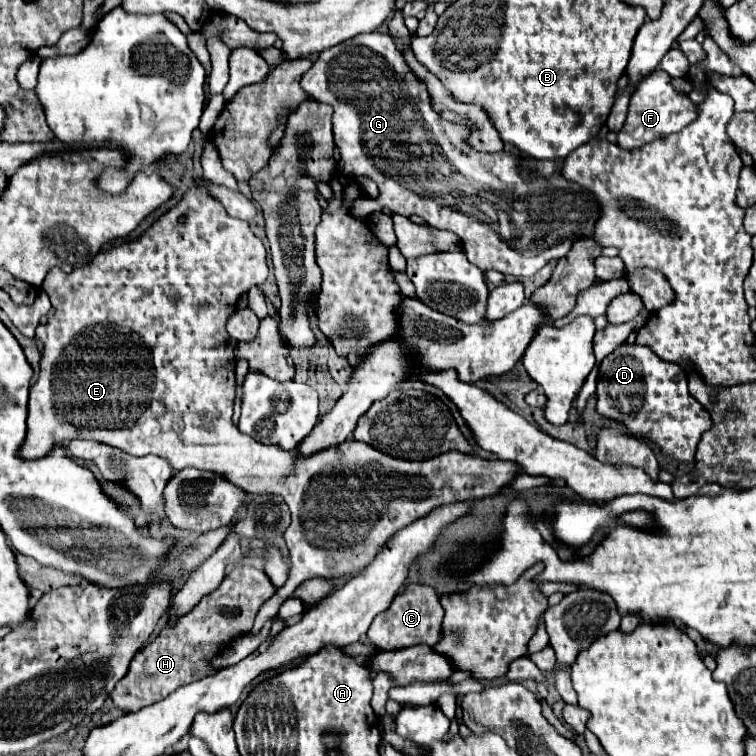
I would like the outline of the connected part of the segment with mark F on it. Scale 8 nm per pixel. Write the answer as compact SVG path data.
M656 69L640 81L636 93L632 95L626 123L618 133L618 145L620 149L640 149L652 139L664 139L664 135L680 131L684 125L692 123L692 119L696 119L696 103L672 87L672 77L666 71Z

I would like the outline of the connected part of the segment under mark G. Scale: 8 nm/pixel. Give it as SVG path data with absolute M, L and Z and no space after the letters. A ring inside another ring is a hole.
M356 35L356 47L352 47L350 39L322 51L310 71L302 75L302 89L312 99L334 107L334 143L342 153L338 169L352 179L366 175L378 185L380 195L376 199L359 202L358 198L354 202L353 216L367 217L384 209L404 217L418 215L428 225L454 233L468 259L482 271L494 269L516 279L534 275L548 261L564 257L572 249L572 243L592 235L596 219L600 219L600 205L590 191L584 191L584 187L564 179L560 173L550 179L532 173L522 175L520 159L524 155L514 147L500 153L476 151L468 143L468 127L448 123L432 109L426 85L410 71L400 55L390 35L382 35L382 41L380 35Z

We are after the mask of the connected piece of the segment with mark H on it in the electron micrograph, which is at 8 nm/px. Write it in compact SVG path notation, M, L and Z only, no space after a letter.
M250 565L234 567L216 591L206 595L188 615L180 617L174 627L164 627L156 641L132 659L128 675L120 679L112 691L114 703L126 713L140 711L142 707L168 697L172 691L176 691L176 687L202 679L204 675L212 675L214 671L210 669L208 659L218 653L220 645L226 645L240 633L252 629L258 609L264 605L264 601L274 597L274 593L276 587L270 583L264 571Z

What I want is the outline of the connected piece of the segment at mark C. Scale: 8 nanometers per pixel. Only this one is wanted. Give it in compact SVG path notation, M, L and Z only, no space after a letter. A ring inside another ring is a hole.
M412 583L406 587L404 593L398 593L394 597L392 605L386 611L382 611L374 617L374 621L366 633L366 639L372 645L380 647L382 651L398 651L398 649L420 645L420 643L426 643L432 647L440 641L442 617L444 617L444 609L440 605L438 593L428 585Z

